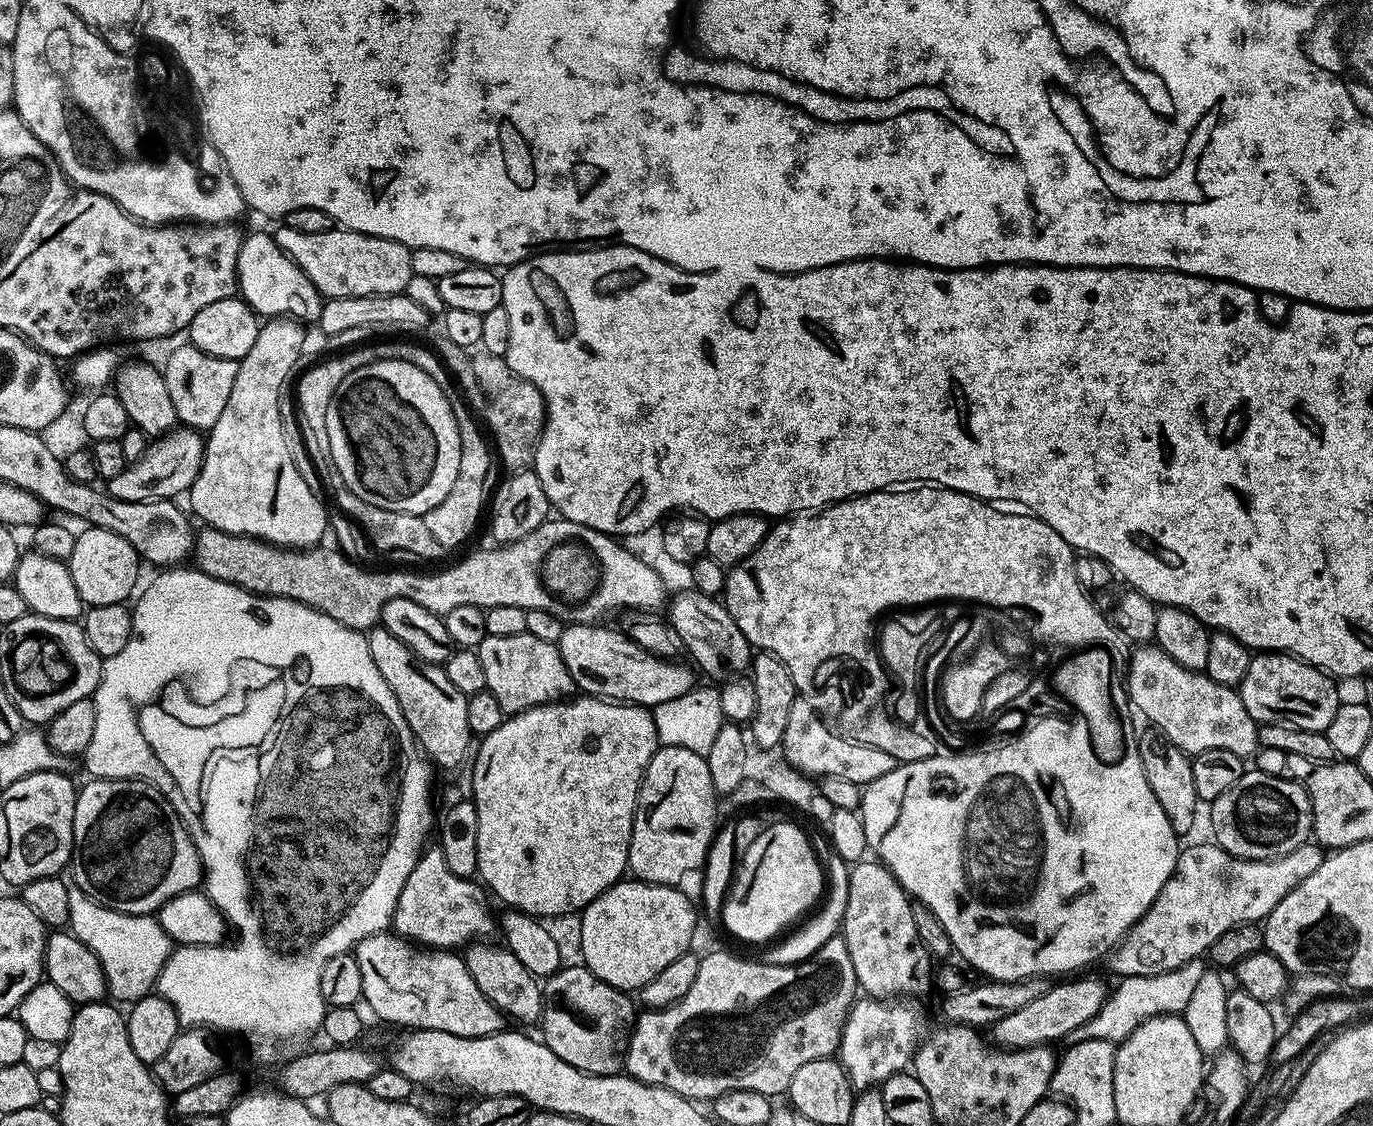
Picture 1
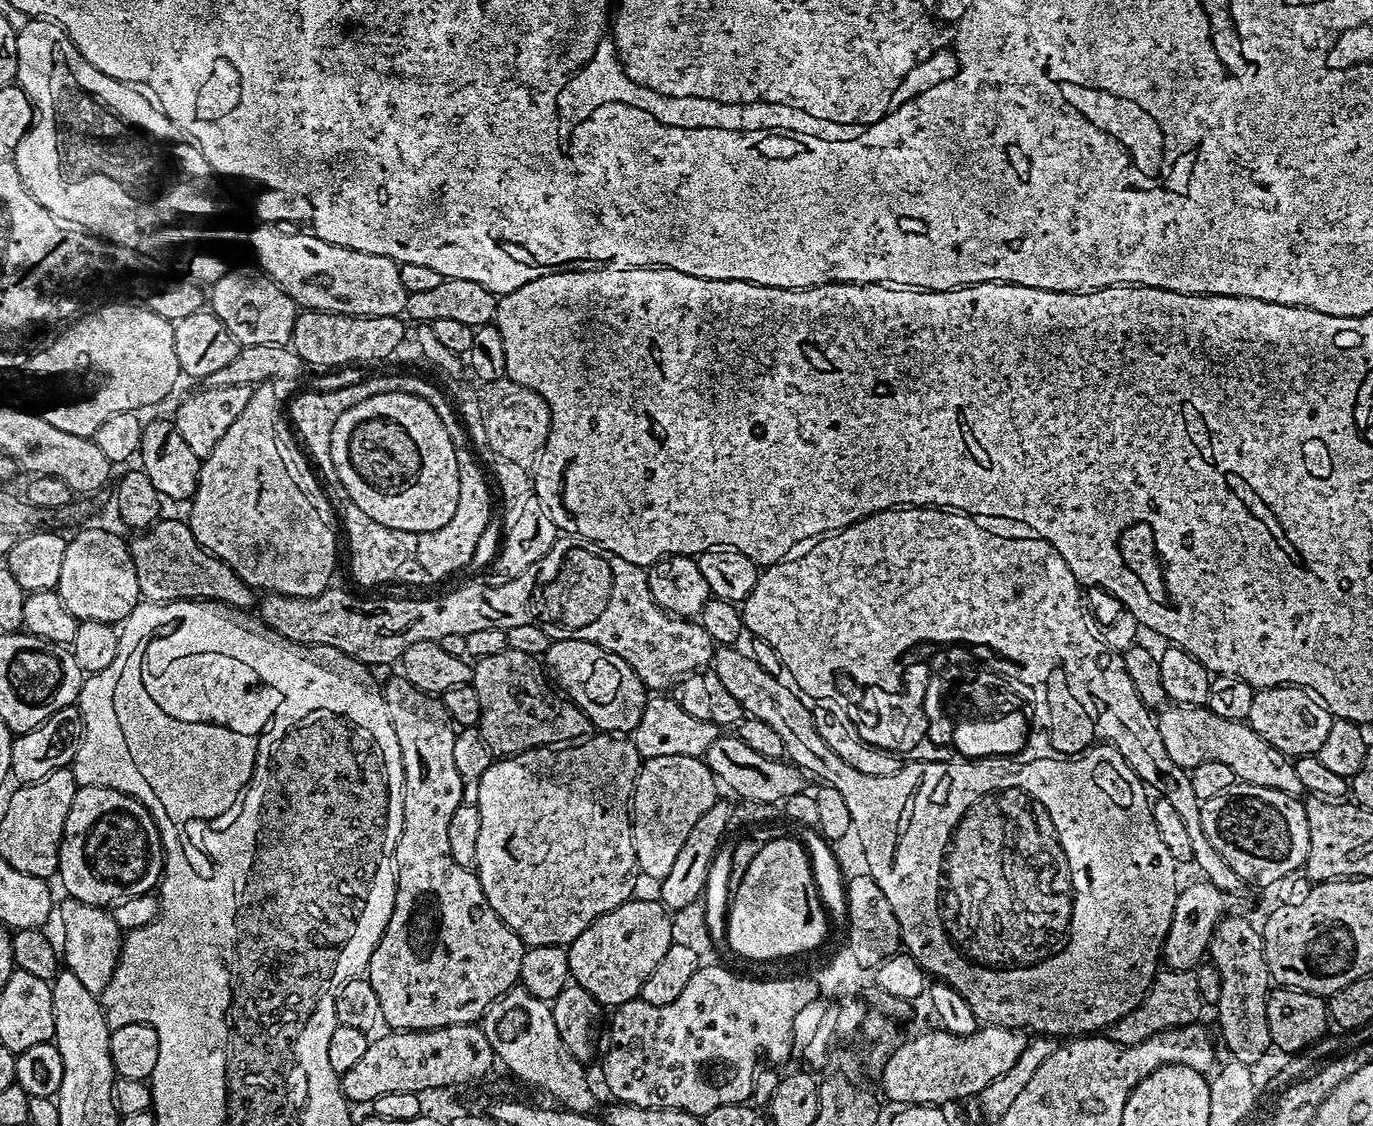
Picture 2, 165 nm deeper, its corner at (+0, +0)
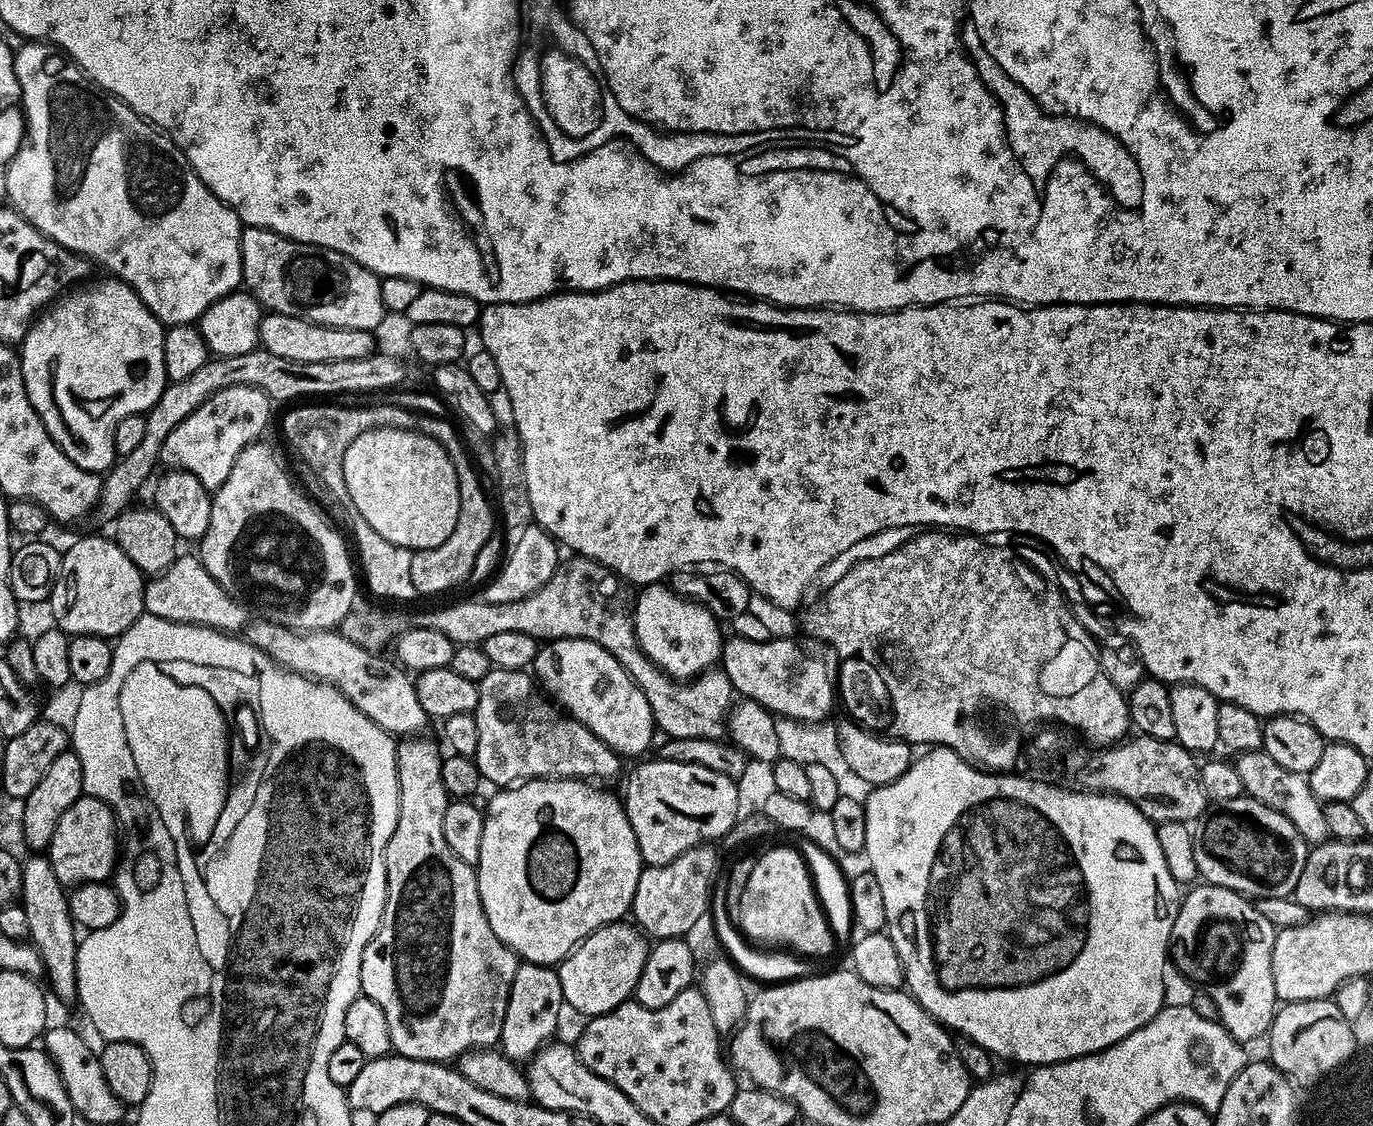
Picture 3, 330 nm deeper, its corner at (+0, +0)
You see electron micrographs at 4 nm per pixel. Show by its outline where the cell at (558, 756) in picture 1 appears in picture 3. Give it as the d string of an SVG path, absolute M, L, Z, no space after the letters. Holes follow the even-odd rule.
M537 778L517 783L515 786L504 786L492 796L492 801L486 805L484 815L484 829L482 830L480 857L474 865L480 905L484 917L488 919L488 930L505 948L516 953L521 961L529 964L559 965L560 961L576 947L580 941L592 932L623 921L632 911L634 890L638 886L638 878L642 871L640 847L634 838L634 830L624 812L624 805L608 792L595 788L595 783L584 778Z

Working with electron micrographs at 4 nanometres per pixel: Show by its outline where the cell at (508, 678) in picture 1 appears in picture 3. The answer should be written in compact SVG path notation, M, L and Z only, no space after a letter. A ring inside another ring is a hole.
M493 668L478 681L478 706L474 713L478 726L478 750L474 757L481 777L492 786L512 786L537 778L596 778L616 776L621 757L606 746L585 724L561 710L545 693L531 671Z

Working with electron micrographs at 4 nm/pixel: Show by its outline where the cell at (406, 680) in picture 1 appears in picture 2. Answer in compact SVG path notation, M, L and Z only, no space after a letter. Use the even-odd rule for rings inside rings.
M396 674L396 676L390 677L388 681L383 681L382 691L390 714L390 722L394 726L394 734L398 734L398 746L402 750L404 801L402 802L402 834L396 843L396 853L394 855L392 913L390 918L384 921L384 932L376 941L376 949L366 969L366 979L370 982L370 986L374 986L374 994L378 994L380 1015L383 1023L388 1023L387 1027L389 1029L405 1032L406 1030L430 1030L431 1028L454 1026L455 1024L475 1024L483 1017L484 1011L490 1006L490 1002L494 1002L506 990L517 987L520 979L520 967L522 966L522 954L526 945L517 932L510 930L510 926L506 926L506 922L502 922L502 918L496 913L494 906L490 906L475 871L471 868L463 868L457 862L454 862L454 858L451 857L449 843L450 818L453 817L454 810L457 810L460 804L465 803L464 791L466 791L466 785L463 778L458 774L458 766L454 766L454 738L457 729L448 716L443 699L431 692L418 690L418 686L414 686L402 674Z

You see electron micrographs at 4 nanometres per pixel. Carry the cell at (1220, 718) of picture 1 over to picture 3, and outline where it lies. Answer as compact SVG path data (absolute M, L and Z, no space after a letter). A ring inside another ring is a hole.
M1262 750L1239 753L1234 763L1238 774L1242 774L1245 793L1266 806L1277 808L1291 822L1296 833L1308 841L1309 845L1323 844L1329 837L1324 804L1316 799L1305 773L1291 772L1286 770L1286 766L1278 766L1278 762L1274 762L1274 758L1270 758Z

